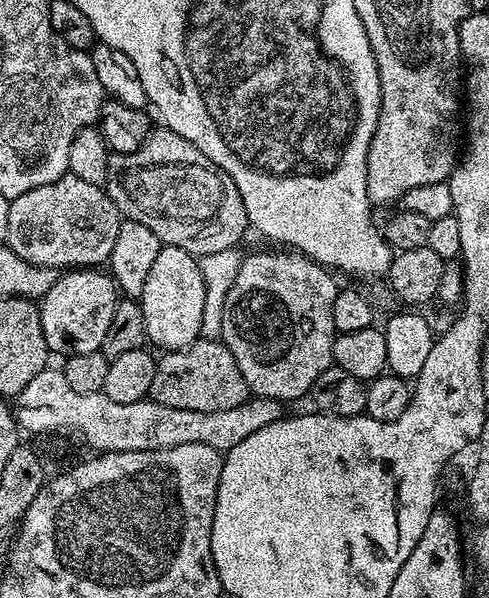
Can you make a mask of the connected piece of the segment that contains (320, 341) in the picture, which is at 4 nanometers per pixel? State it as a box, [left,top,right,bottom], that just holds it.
[220,253,339,401]

